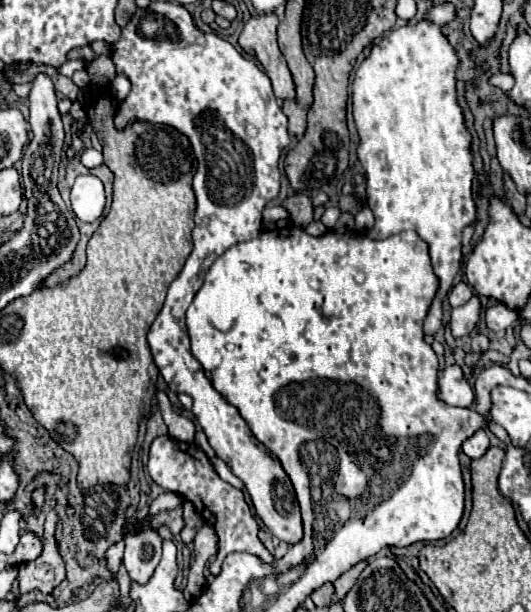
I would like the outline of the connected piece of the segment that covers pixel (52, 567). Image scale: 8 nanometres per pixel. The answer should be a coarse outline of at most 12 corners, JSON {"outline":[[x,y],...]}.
{"outline":[[55,510],[45,520],[43,554],[19,566],[21,594],[53,592],[65,580]]}

